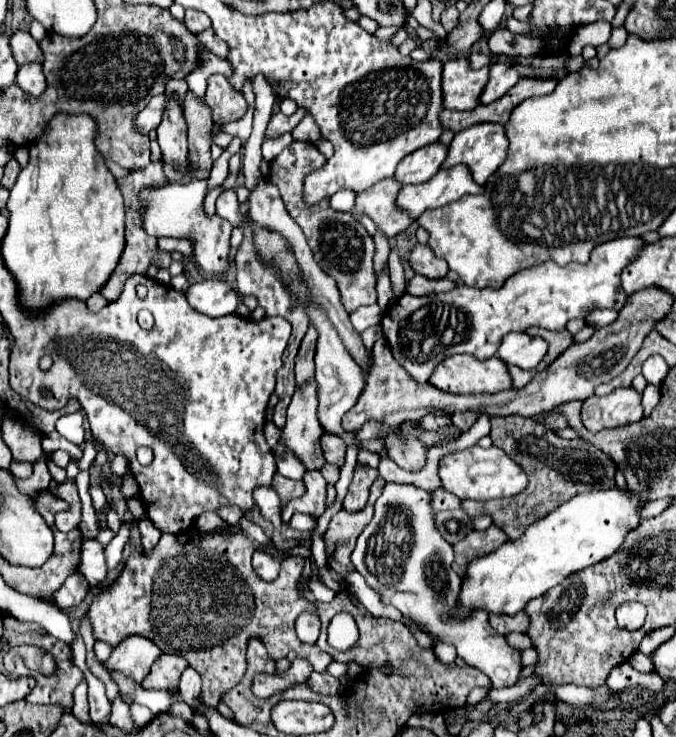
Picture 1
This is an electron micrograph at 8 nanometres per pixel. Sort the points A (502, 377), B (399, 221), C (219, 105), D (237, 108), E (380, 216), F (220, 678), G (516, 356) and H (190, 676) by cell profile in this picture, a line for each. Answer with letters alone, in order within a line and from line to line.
A
B E
C D
F
G
H

